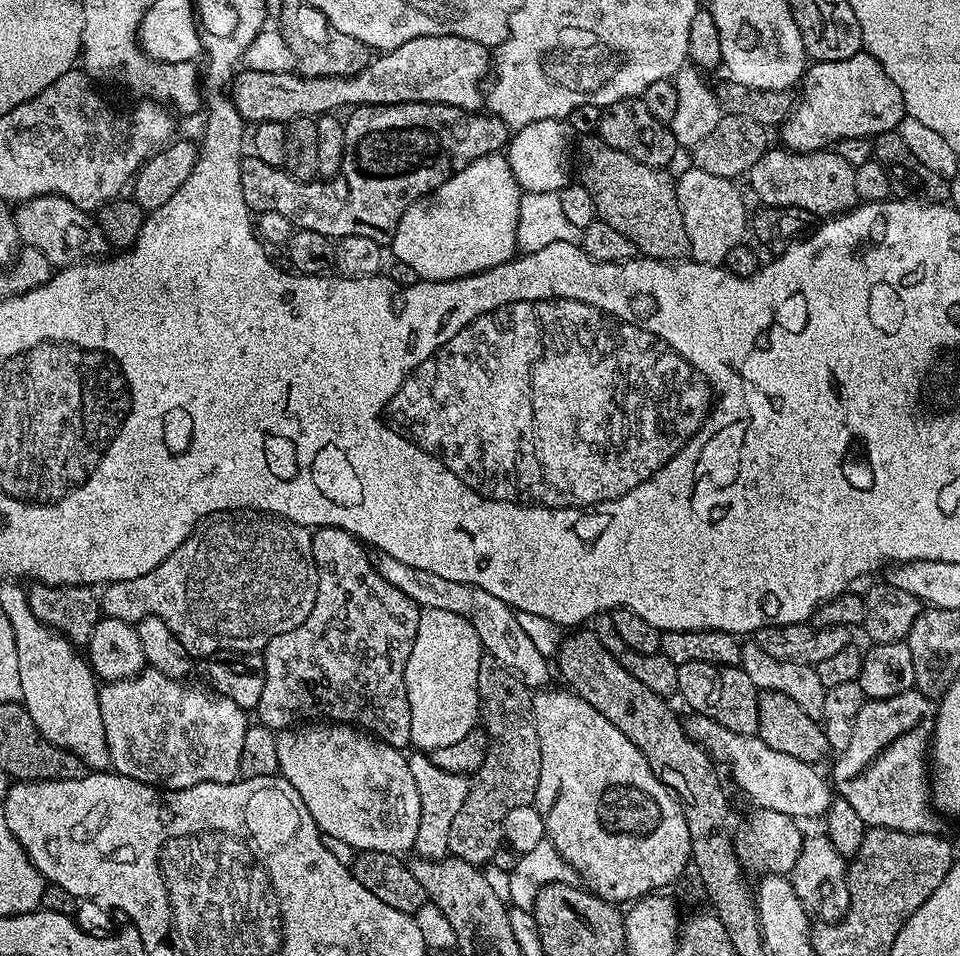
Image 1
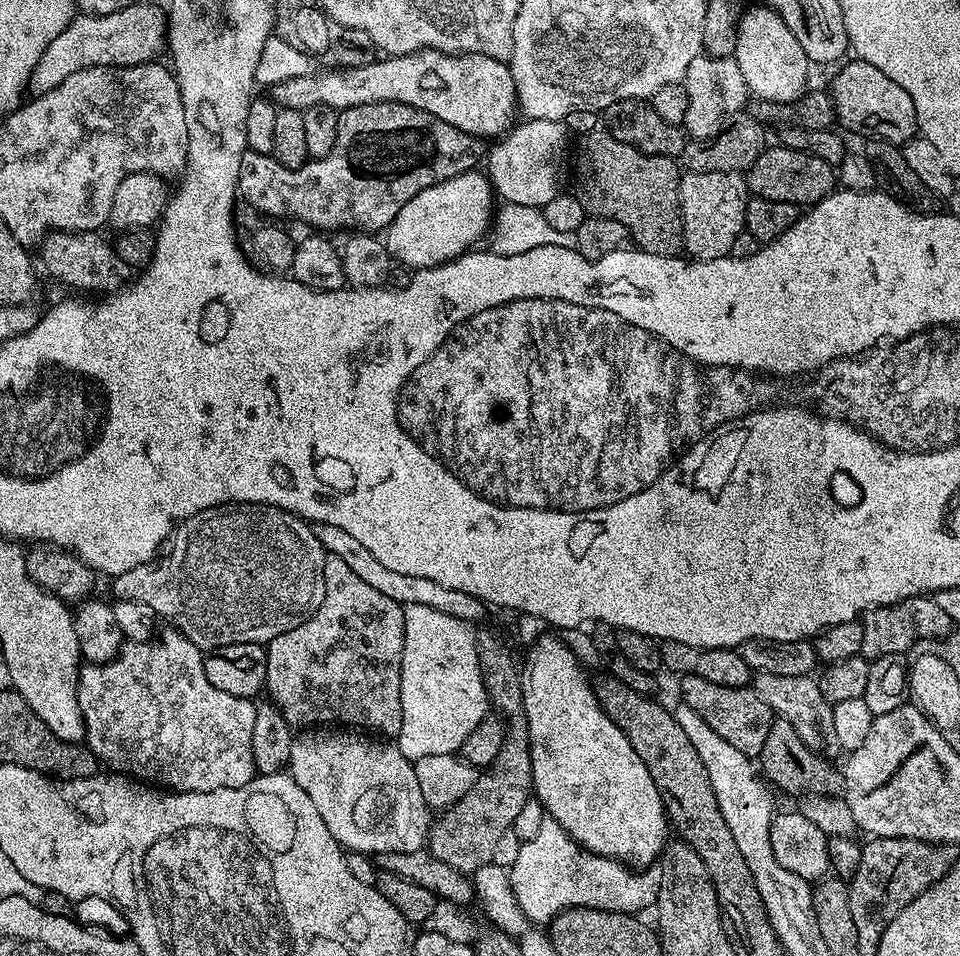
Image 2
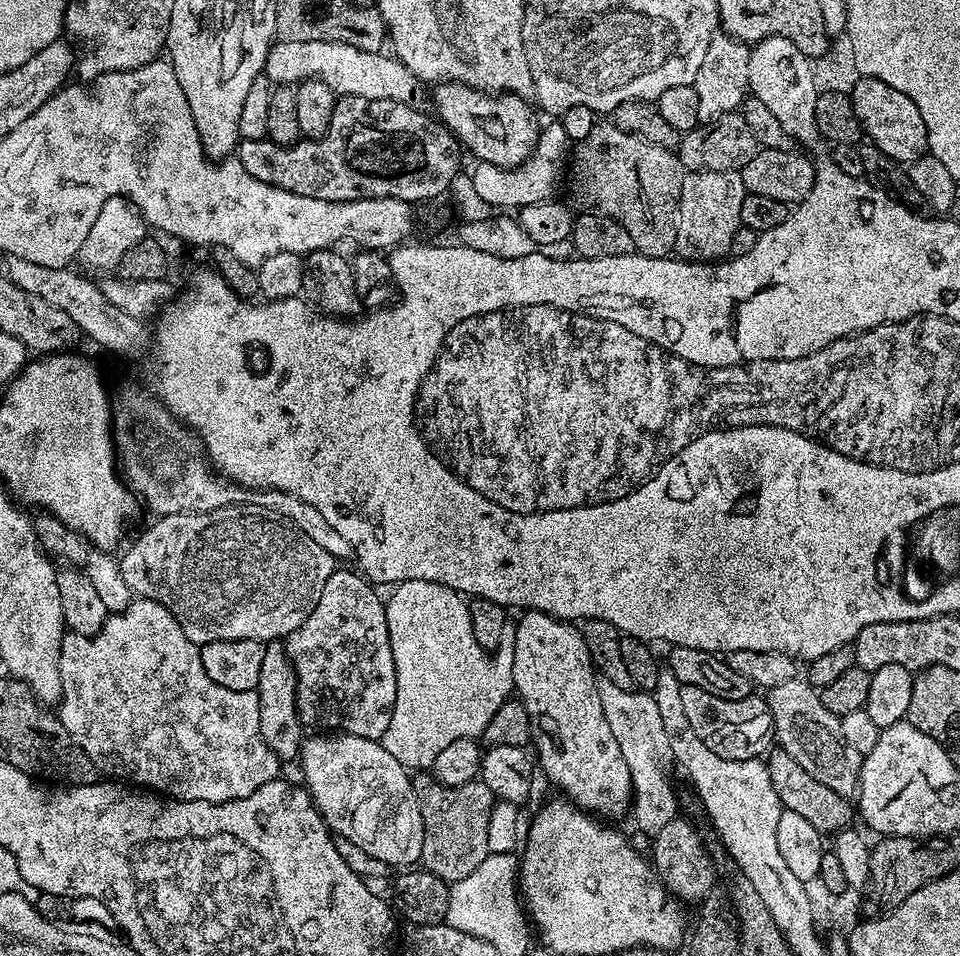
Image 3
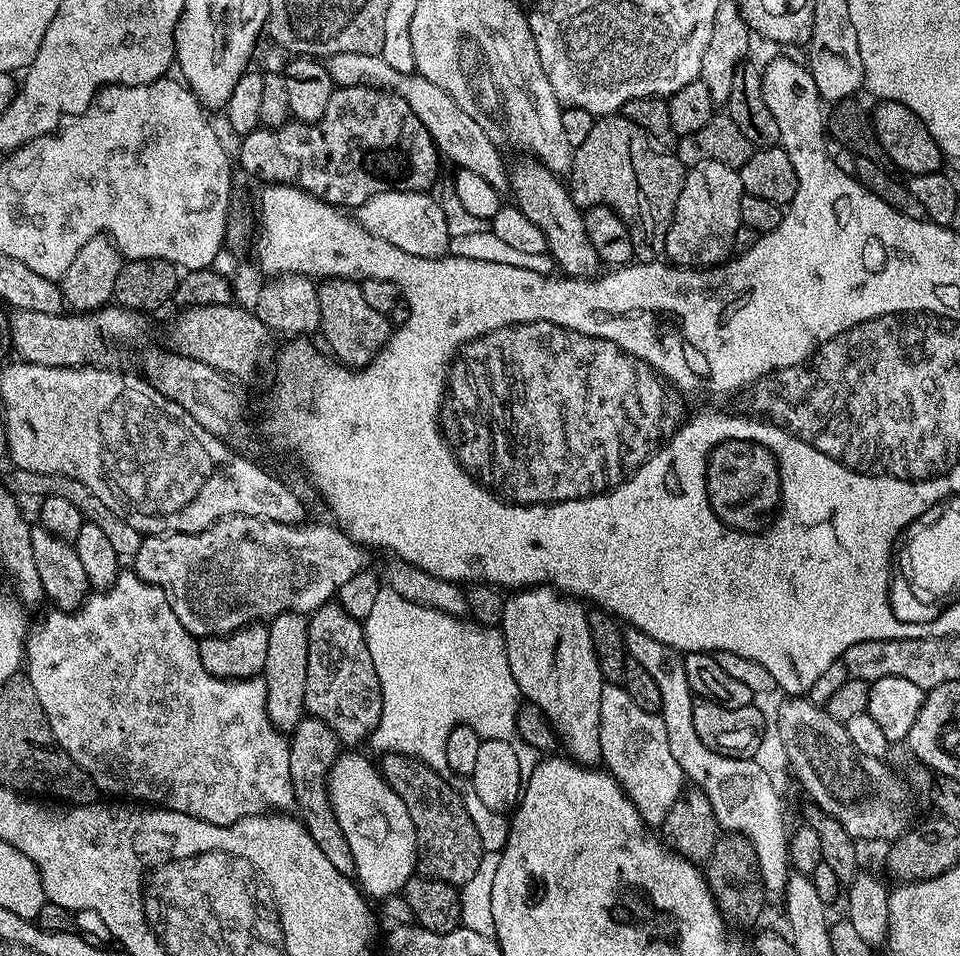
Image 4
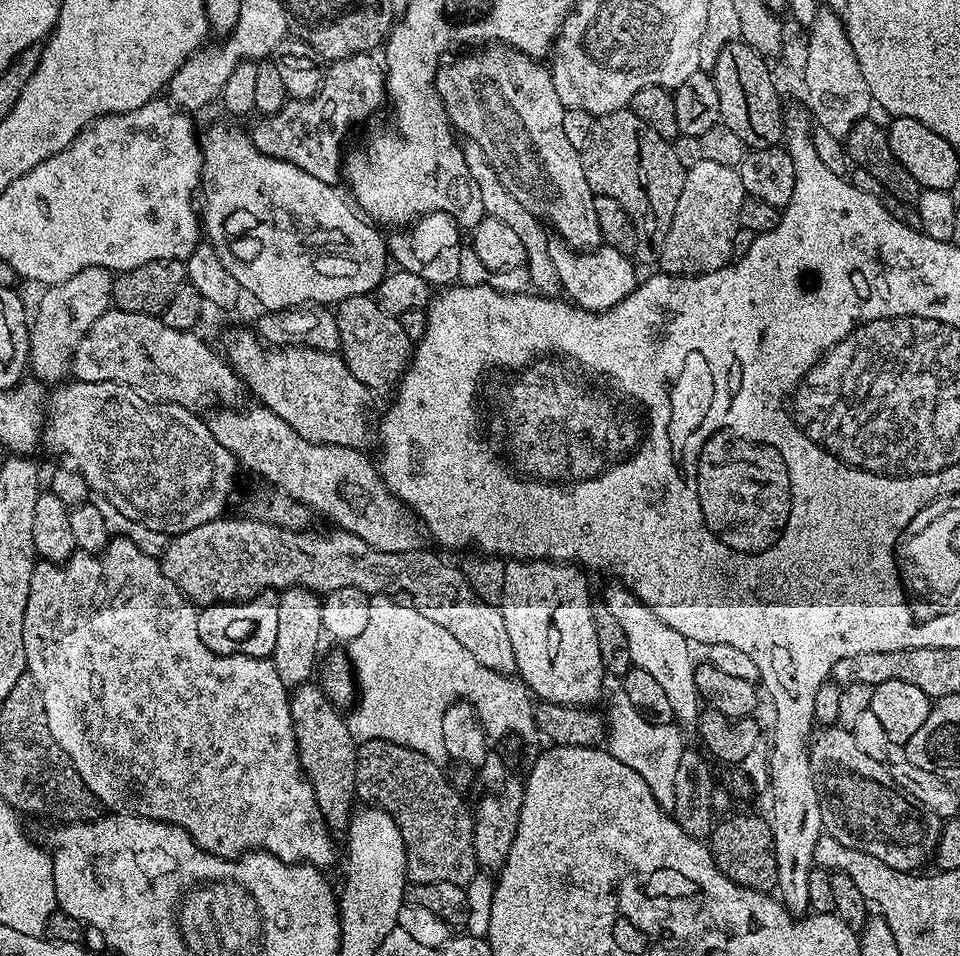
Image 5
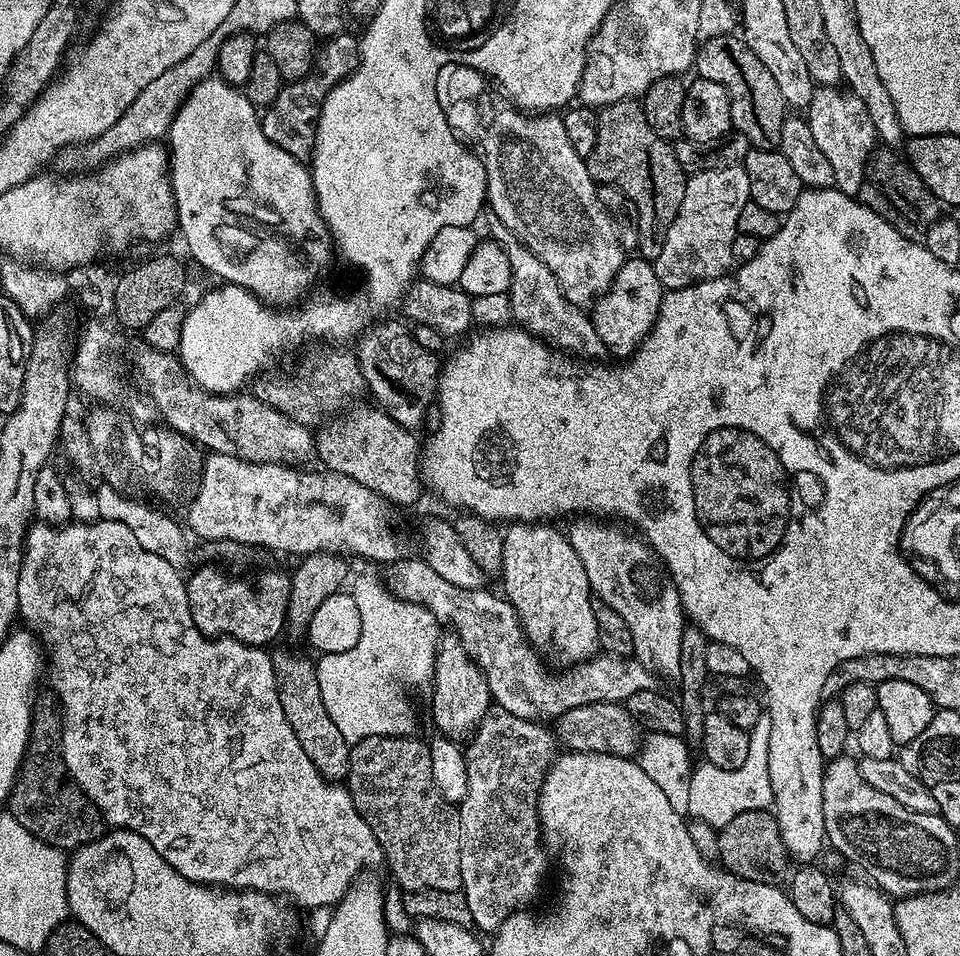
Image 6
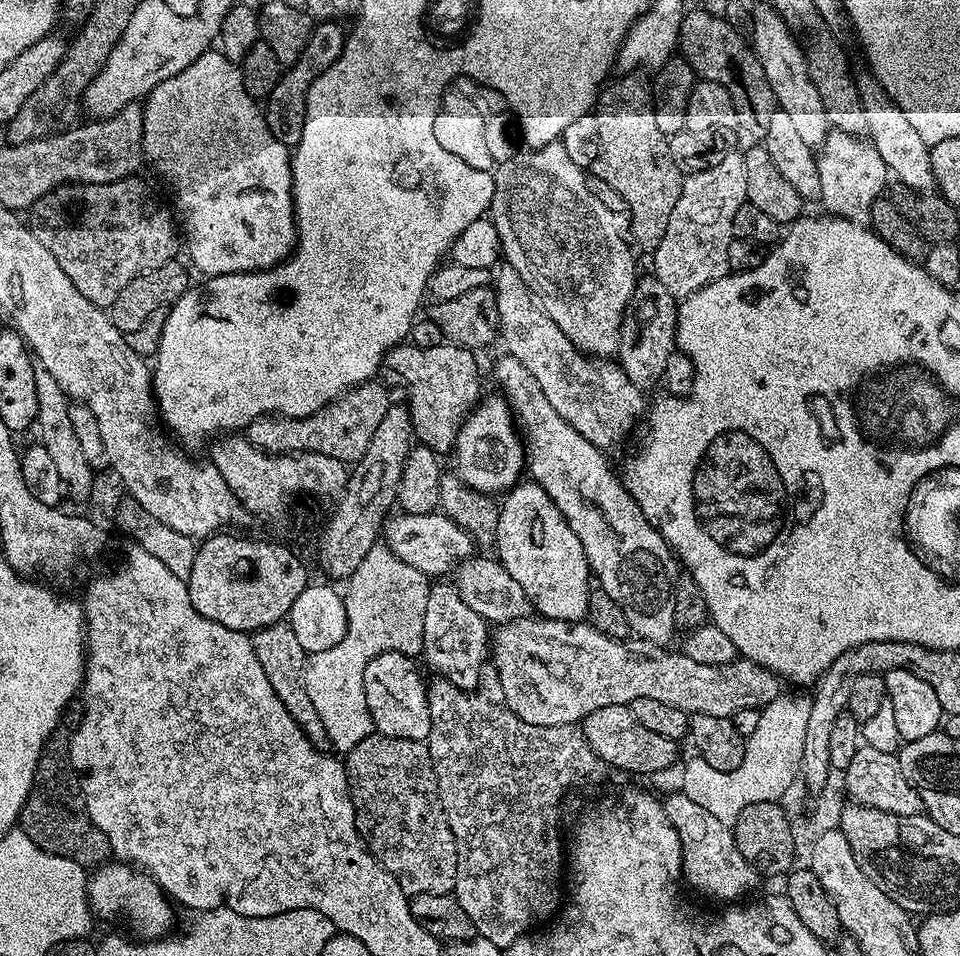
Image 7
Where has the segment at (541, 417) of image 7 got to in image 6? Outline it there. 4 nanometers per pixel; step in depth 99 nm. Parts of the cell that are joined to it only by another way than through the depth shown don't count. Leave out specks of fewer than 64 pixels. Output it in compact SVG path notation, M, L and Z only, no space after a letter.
M600 518L573 520L576 521L566 528L566 535L578 558L582 558L582 570L586 570L593 597L606 602L610 610L624 619L634 638L635 659L657 677L676 678L679 674L686 617L676 583L664 567L664 561L647 540L619 523L605 522Z

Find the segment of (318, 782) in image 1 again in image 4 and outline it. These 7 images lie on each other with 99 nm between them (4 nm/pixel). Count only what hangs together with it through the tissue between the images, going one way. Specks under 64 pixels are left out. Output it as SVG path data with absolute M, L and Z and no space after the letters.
M344 750L337 757L333 768L328 771L328 797L334 810L334 818L338 818L338 826L342 826L342 834L346 834L346 842L350 842L350 854L356 866L354 879L361 892L369 898L383 898L403 893L406 882L416 872L416 831L410 818L410 810L406 810L406 802L398 798L398 794L384 781L379 767L363 756L360 750Z

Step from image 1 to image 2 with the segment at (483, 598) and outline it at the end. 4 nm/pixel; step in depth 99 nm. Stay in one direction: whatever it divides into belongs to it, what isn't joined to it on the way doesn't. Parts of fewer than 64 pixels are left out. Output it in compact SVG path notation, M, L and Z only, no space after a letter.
M316 524L314 531L325 553L342 558L342 562L346 562L346 566L350 566L350 570L354 570L354 574L362 578L362 582L374 586L374 590L386 594L386 598L394 598L394 602L402 606L409 604L430 606L430 610L442 610L442 614L450 614L465 622L483 618L486 605L483 600L474 598L474 594L466 594L462 590L450 590L450 586L442 586L434 582L434 578L422 578L418 574L397 574L396 571L382 566L382 562L378 562L378 558L374 558L374 554L370 554L370 550L362 546L362 542L357 542L352 535L346 534L346 530L341 530L338 526Z

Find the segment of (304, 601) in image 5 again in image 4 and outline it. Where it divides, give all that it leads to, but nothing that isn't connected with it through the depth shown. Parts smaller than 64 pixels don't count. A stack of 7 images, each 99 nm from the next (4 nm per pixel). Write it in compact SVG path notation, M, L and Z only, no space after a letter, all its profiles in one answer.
M283 612L268 624L270 646L262 679L266 682L266 714L279 732L290 734L306 715L306 662L309 617L302 612Z

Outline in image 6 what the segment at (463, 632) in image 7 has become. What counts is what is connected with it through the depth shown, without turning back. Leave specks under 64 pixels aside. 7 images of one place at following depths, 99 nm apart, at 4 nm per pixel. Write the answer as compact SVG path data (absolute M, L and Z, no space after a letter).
M446 634L437 644L432 679L432 720L443 737L455 742L471 737L492 706L485 676L469 658L465 646L454 634Z

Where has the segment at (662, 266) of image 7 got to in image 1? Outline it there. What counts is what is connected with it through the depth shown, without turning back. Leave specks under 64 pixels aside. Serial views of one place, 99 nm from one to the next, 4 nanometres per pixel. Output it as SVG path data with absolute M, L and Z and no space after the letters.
M688 166L684 173L679 173L676 193L682 222L686 222L688 251L695 263L723 265L726 254L745 239L744 231L749 231L750 211L734 185L732 180L718 178L718 174L706 174L706 170L694 166Z

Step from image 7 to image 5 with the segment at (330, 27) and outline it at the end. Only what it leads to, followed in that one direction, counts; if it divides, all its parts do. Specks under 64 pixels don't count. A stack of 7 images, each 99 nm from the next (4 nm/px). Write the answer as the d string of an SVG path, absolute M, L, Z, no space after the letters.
M359 52L331 61L325 67L319 92L315 92L309 100L289 98L282 110L260 116L257 124L250 128L256 149L270 158L290 162L298 166L298 170L306 170L306 174L314 174L318 182L339 185L342 180L342 153L345 151L344 135L352 120L368 120L386 104L386 69L374 57L372 52Z

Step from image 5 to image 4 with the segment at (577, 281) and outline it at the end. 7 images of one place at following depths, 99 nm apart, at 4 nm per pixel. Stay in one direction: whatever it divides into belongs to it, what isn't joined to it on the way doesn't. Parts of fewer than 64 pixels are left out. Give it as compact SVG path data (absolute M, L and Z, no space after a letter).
M539 162L512 164L508 173L511 195L516 195L515 207L520 208L546 234L548 252L554 264L565 276L592 278L597 275L602 261L594 254L594 246L586 238L584 214L572 200L571 191L559 184L557 177Z

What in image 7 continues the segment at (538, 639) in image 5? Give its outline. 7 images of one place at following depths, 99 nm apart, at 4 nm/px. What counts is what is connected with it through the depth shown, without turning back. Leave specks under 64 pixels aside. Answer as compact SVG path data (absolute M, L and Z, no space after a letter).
M517 483L503 497L494 545L495 555L501 566L510 570L518 586L526 590L531 607L541 617L583 621L588 615L590 569L582 542L543 485L527 483Z

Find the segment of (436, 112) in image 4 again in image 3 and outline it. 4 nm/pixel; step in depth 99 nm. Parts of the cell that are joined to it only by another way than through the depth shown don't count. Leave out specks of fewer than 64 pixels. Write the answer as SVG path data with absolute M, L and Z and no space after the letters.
M277 39L269 47L262 72L276 86L295 86L302 83L303 80L317 79L326 82L326 86L330 86L330 90L334 90L337 97L386 98L390 102L412 104L415 101L416 91L422 88L421 81L417 80L415 74L401 60L396 59L395 55L384 55L383 51L367 52L366 50L358 50L358 46L350 46L333 40L290 42L289 40Z

